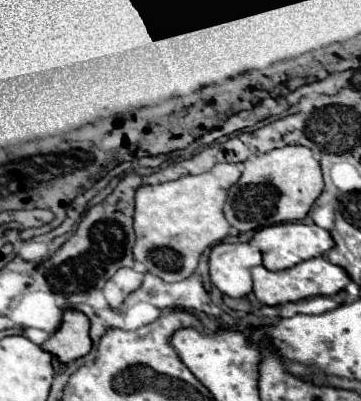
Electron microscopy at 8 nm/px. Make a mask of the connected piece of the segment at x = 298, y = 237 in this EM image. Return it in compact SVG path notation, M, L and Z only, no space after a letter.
M278 223L272 227L264 227L260 231L256 231L252 243L260 249L262 257L264 257L264 267L270 271L282 271L282 269L290 269L306 259L314 259L324 255L332 245L334 239L332 235L318 227L318 225L304 225L304 223Z

